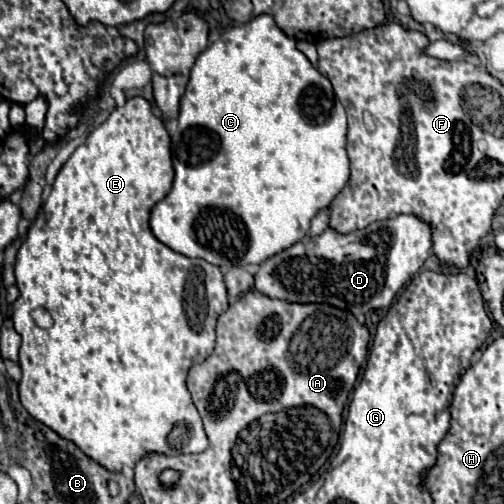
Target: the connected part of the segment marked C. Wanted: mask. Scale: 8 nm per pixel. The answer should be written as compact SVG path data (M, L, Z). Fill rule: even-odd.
M262 14L250 20L244 26L234 26L226 30L214 44L210 44L192 66L192 74L186 86L186 92L180 100L178 115L178 130L172 136L173 168L176 170L172 190L164 200L160 200L152 214L150 214L150 228L154 236L170 246L172 250L190 256L190 258L202 258L210 264L228 268L228 266L246 266L246 264L262 264L270 256L290 248L292 244L300 242L308 230L310 220L326 208L346 186L350 178L350 162L346 154L346 110L338 102L338 98L332 92L332 84L326 76L322 76L310 60L296 48L296 40L288 38L274 22L272 16Z

